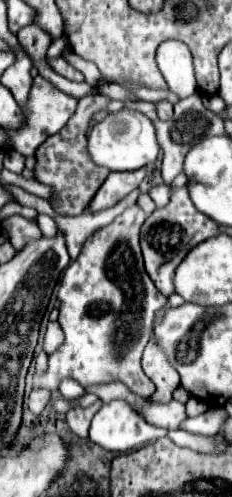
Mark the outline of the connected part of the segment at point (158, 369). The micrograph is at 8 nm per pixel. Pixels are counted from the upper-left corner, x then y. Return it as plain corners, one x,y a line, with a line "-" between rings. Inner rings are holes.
150,340
150,344
144,350
142,356
142,368
144,372
154,380
156,392
152,394
152,402
170,402
172,400
172,392
178,388
178,372
168,366
164,352
160,352
160,348
154,346
154,340

